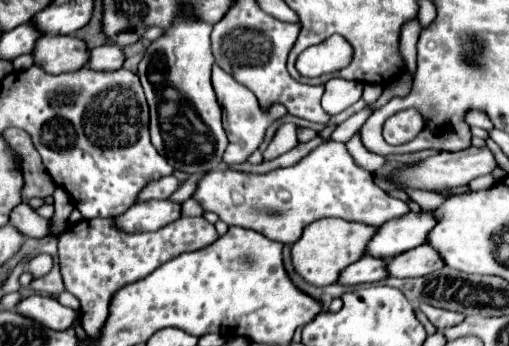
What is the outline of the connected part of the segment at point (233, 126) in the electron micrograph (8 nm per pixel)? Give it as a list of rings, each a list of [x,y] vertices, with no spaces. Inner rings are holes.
[[[216,64],[212,68],[212,86],[216,92],[218,104],[222,106],[222,112],[224,112],[224,130],[226,130],[226,136],[230,142],[224,152],[224,162],[226,164],[244,164],[248,160],[248,156],[260,146],[266,128],[272,124],[272,120],[284,116],[286,108],[282,104],[272,104],[270,108],[262,108],[258,98],[248,88],[238,84],[230,74],[226,74]]]

